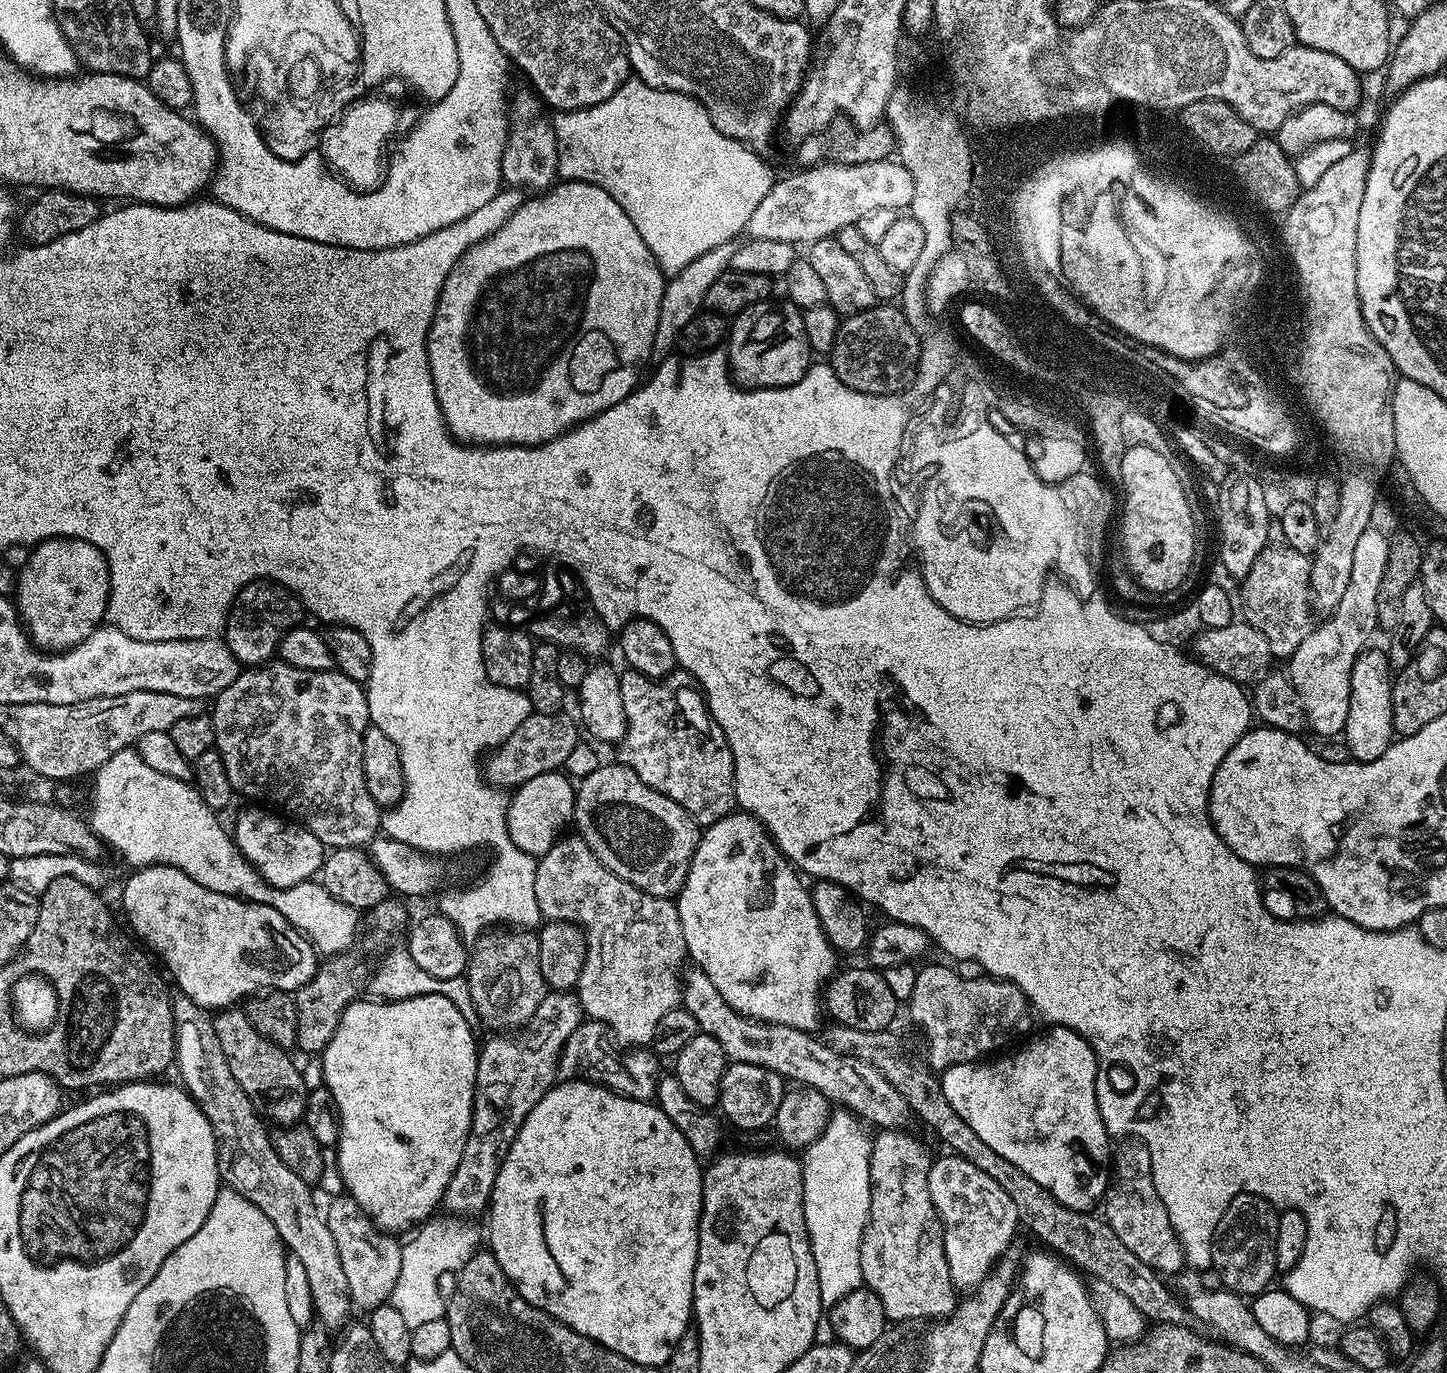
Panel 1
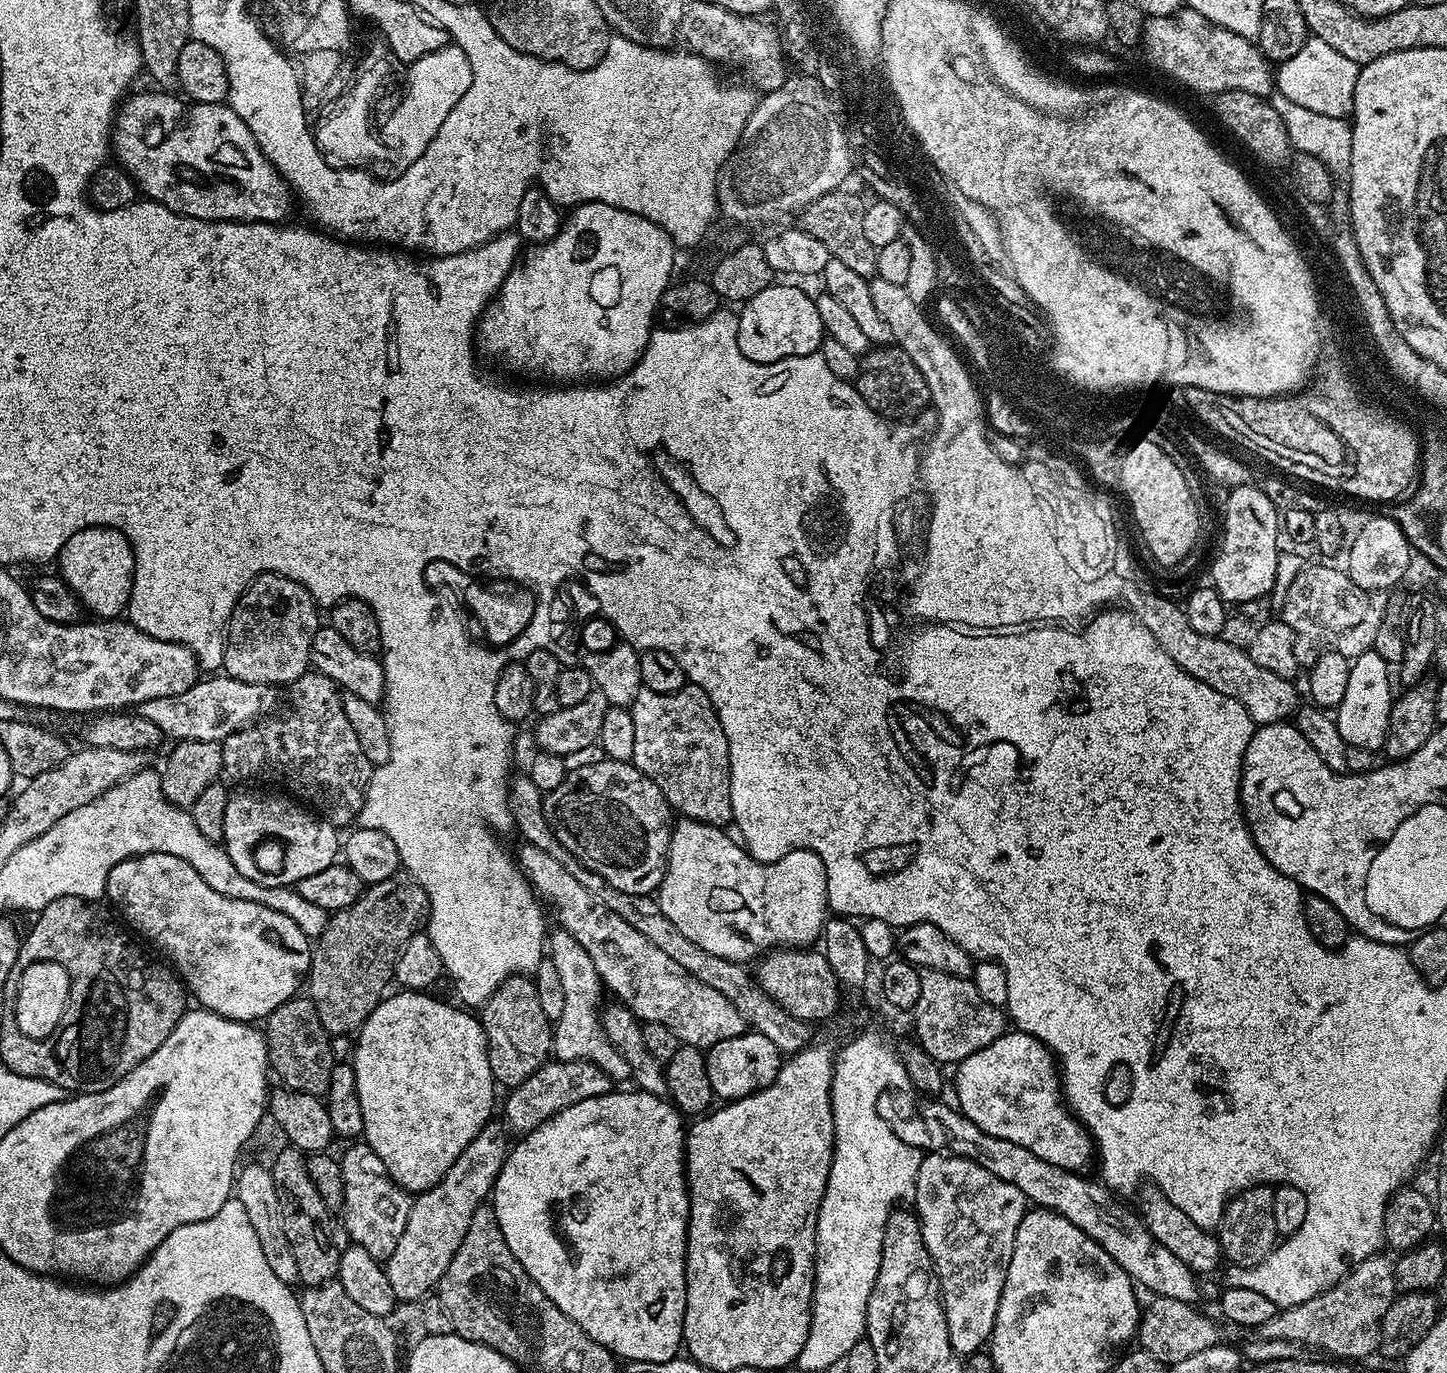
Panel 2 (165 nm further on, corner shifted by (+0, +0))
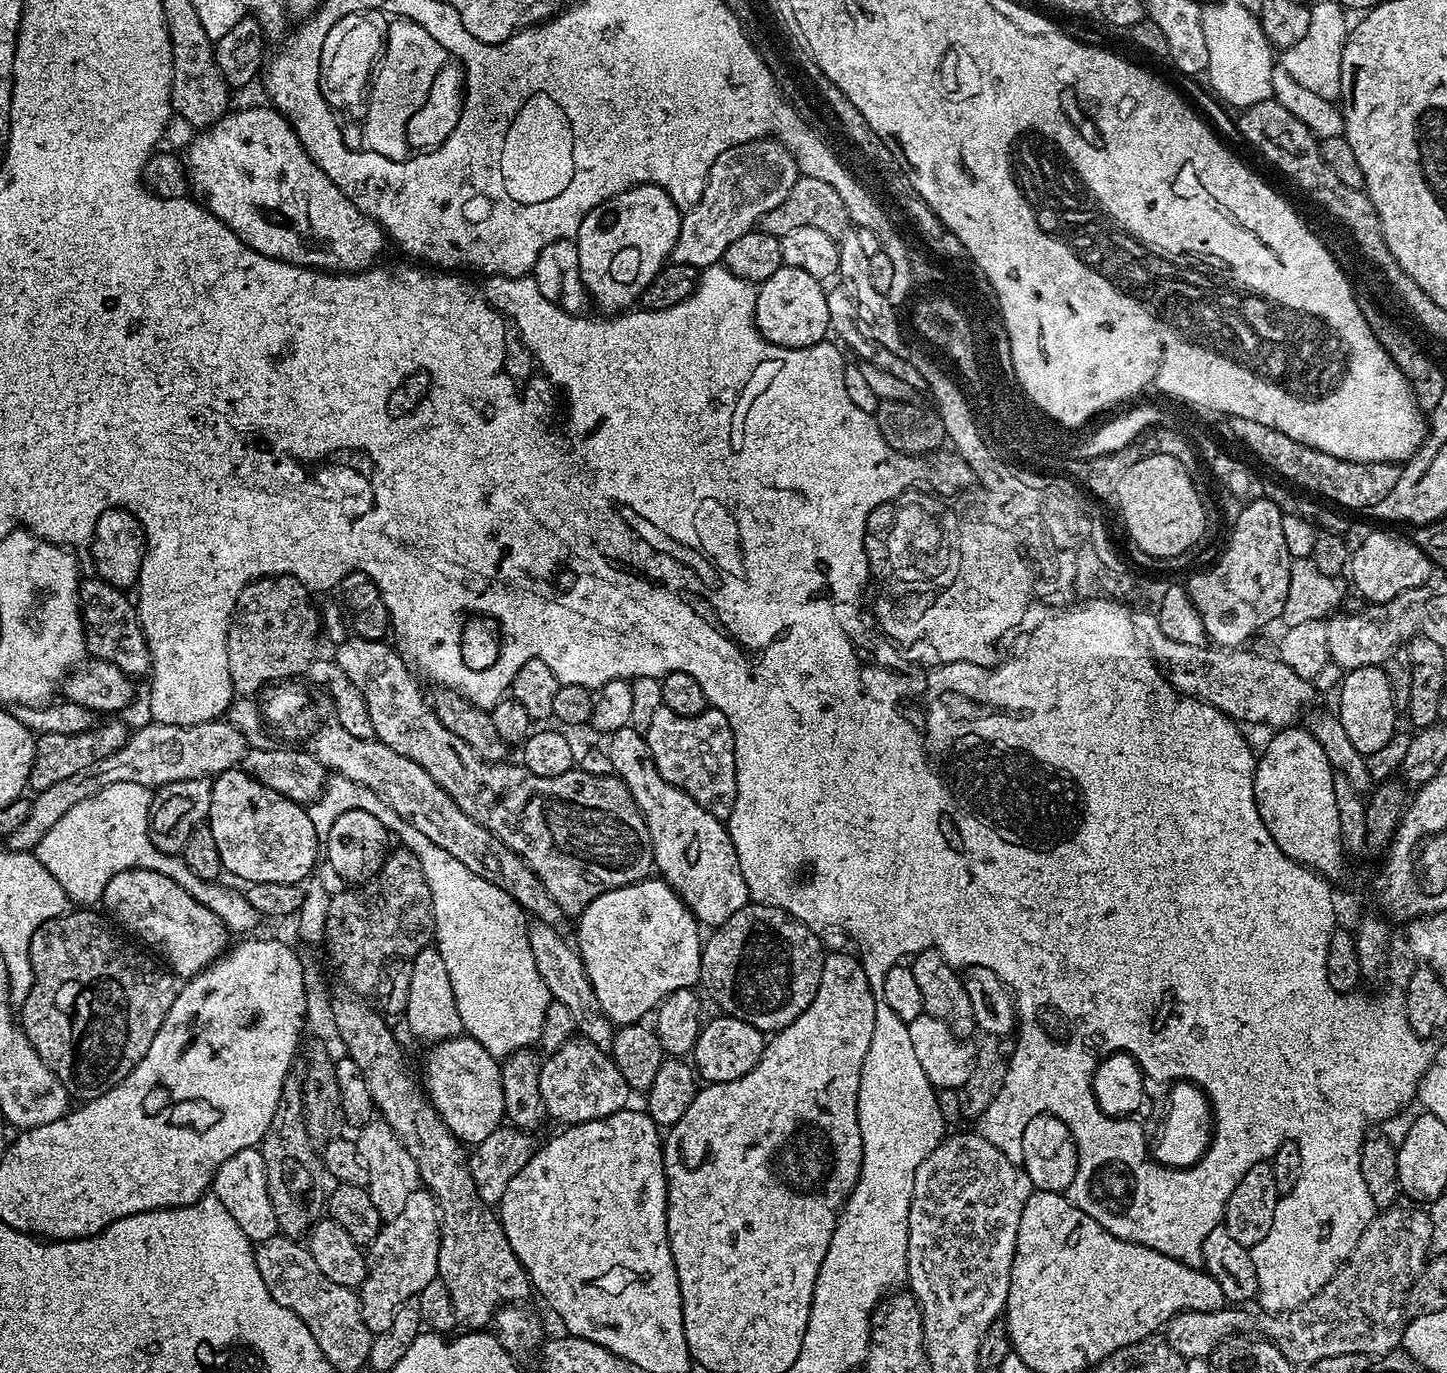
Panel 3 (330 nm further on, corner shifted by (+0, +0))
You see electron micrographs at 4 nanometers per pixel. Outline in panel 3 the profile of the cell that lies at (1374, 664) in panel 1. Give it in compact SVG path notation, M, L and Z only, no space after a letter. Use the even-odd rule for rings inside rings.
M1362 666L1343 673L1338 685L1340 692L1340 708L1338 715L1346 735L1365 758L1372 758L1375 752L1380 752L1392 740L1396 732L1396 715L1398 709L1392 701L1390 682L1386 682L1386 674L1380 666Z

